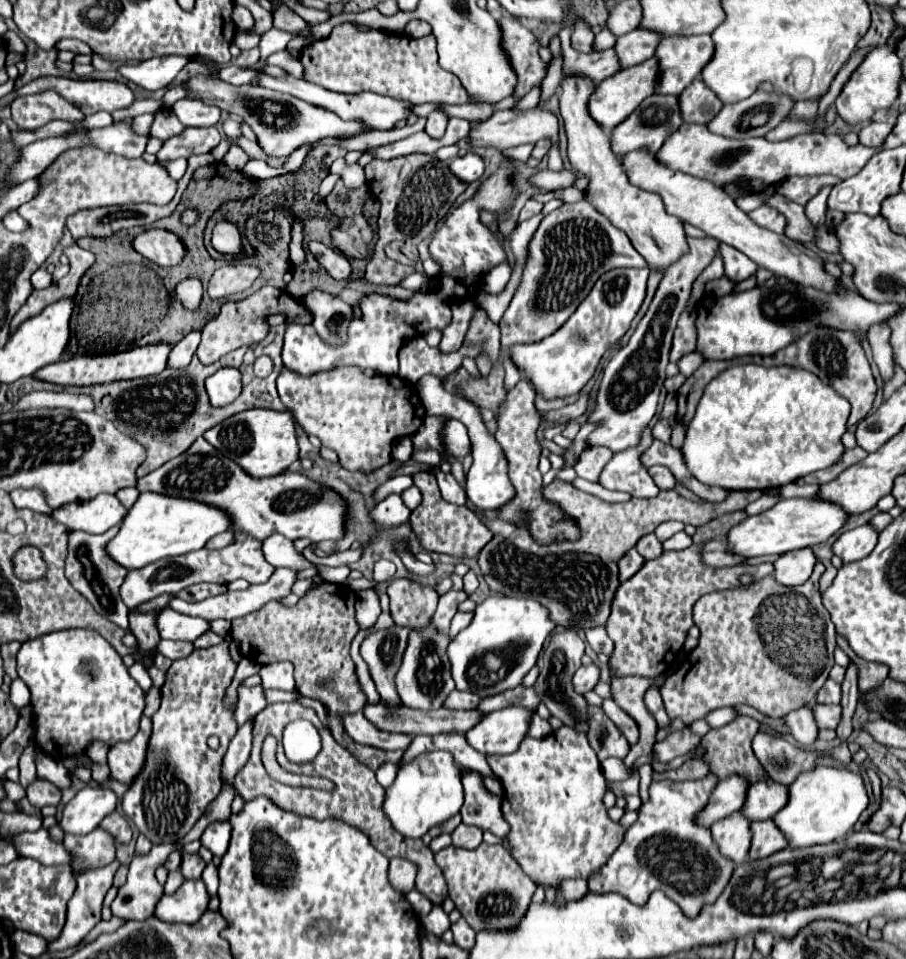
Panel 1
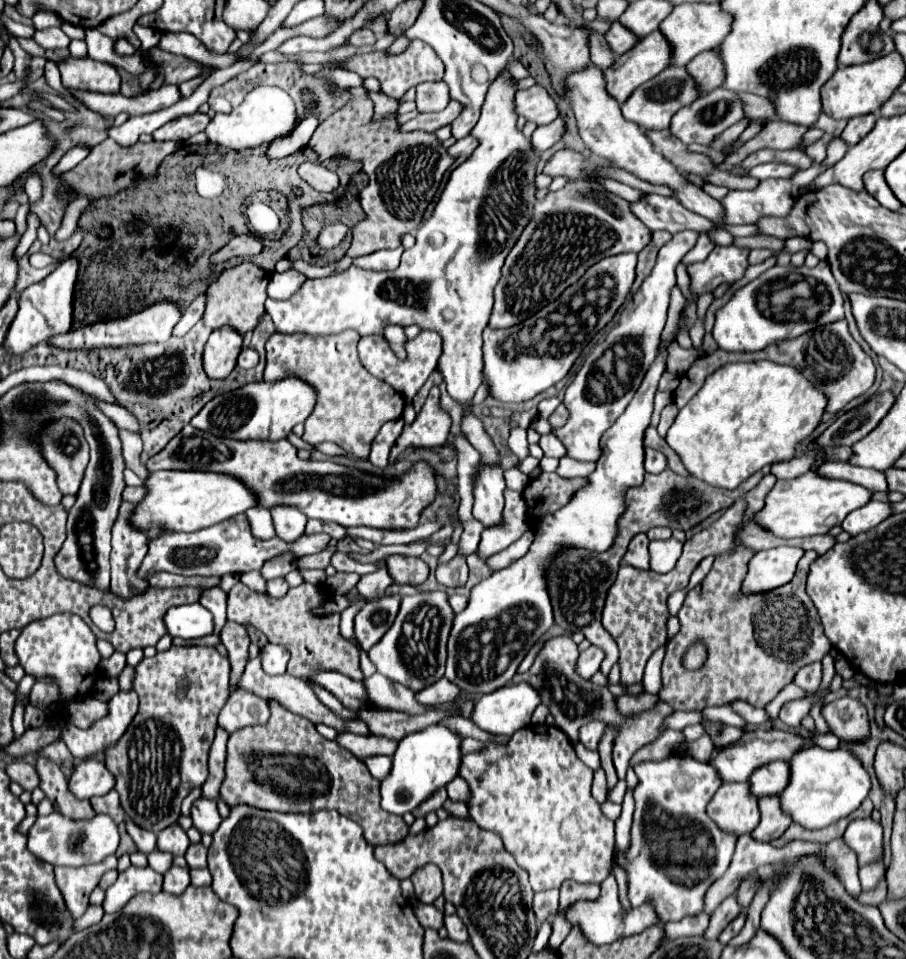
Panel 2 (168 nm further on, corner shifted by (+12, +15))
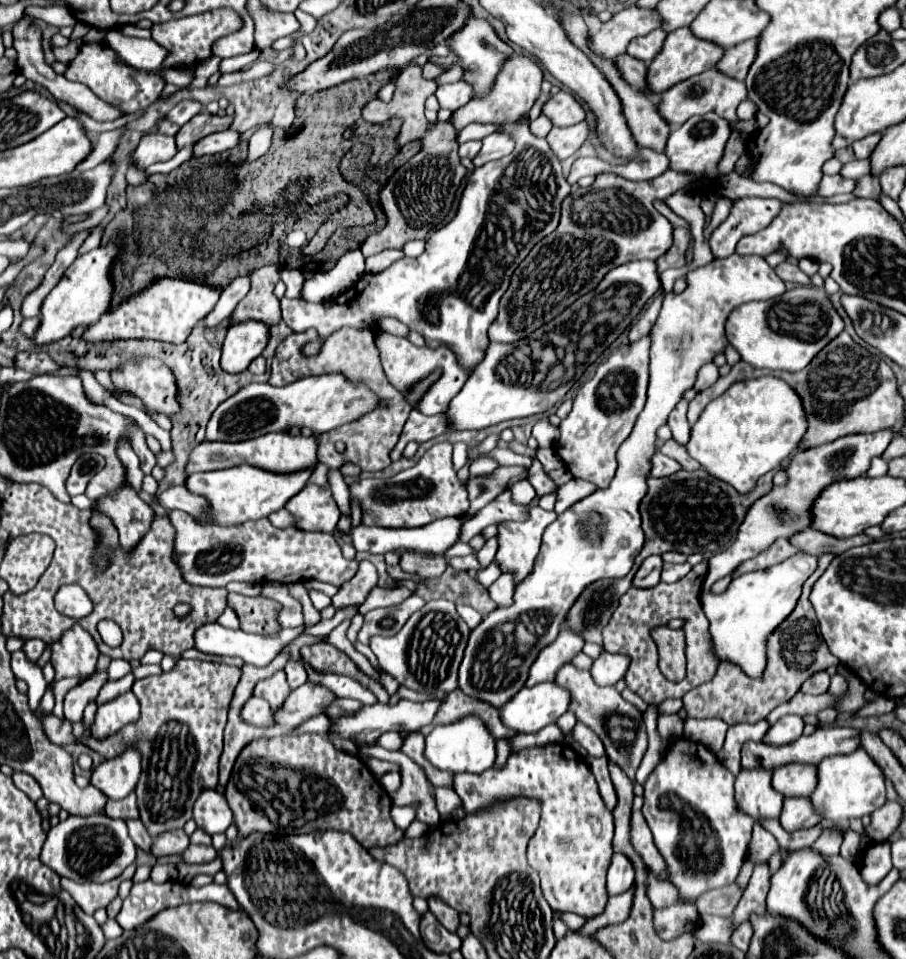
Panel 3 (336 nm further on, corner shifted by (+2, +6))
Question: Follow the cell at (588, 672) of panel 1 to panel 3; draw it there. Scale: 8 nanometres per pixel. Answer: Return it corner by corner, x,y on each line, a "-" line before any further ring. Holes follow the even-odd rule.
604,651
592,665
590,673
596,681
596,685
600,687
608,687
608,685
614,685
616,681
620,681
628,669
628,663
630,659
626,655
614,655
614,653
608,653

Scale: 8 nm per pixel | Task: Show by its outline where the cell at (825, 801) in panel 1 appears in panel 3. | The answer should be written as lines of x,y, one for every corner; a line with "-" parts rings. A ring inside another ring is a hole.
856,749
848,755
826,757
818,763
818,785
810,795
810,801
822,819
830,819
834,823
862,819
886,803
884,775
862,749

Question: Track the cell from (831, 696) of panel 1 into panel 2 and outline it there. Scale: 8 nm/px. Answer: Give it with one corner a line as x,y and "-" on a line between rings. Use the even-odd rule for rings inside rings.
820,662
800,668
800,672
794,676
794,684
808,692
816,692
820,682
822,682
822,664

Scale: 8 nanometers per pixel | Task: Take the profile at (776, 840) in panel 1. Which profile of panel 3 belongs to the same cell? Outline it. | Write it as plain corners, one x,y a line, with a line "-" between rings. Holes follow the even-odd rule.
790,797
784,799
784,807
780,813
780,823
786,831
798,831
808,829
820,821
818,813
814,813
814,807
810,805
808,797

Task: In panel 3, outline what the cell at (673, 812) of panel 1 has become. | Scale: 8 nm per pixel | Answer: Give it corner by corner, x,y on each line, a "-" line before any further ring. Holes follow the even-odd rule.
686,739
674,741
664,759
654,767
654,771
646,779
642,813
650,825
654,843
666,861
666,879
680,893
680,899
674,905
654,909
654,929
662,939
670,941
684,933
690,933
696,927
698,923
696,899
700,895
736,881
746,859
746,849
752,839
754,821
750,821
750,817
746,817
744,813
738,813
734,801
734,775
722,765
722,761
714,753
710,753
710,749

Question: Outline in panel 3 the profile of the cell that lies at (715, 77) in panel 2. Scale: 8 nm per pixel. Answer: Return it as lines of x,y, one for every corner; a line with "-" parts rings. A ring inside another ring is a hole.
748,39
740,45
726,49
724,55
720,57
720,61
716,63
716,69
732,79
744,81
744,77
750,69
750,63
754,61
754,49
756,49
756,39

